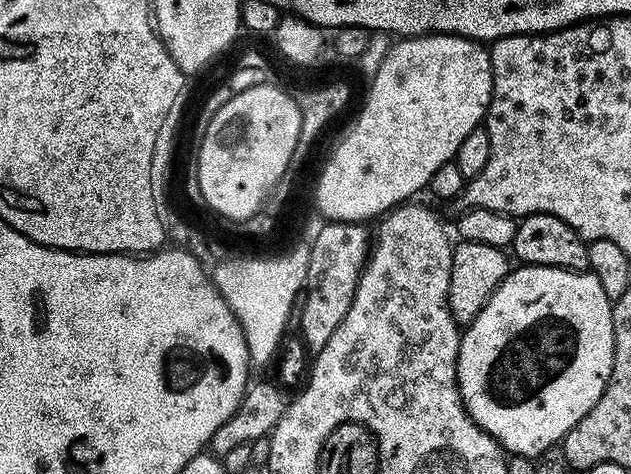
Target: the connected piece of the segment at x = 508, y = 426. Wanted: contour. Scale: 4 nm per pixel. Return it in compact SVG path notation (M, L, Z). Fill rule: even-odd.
M525 265L513 268L504 282L490 295L490 299L482 307L482 311L471 325L463 330L460 339L460 350L456 356L456 386L460 389L460 398L464 401L464 409L468 416L476 422L480 429L489 433L500 448L517 457L536 458L542 451L553 448L563 442L564 437L598 403L606 383L610 379L610 371L614 363L614 323L612 322L613 302L602 291L602 283L590 271L569 271L556 269L552 265Z

